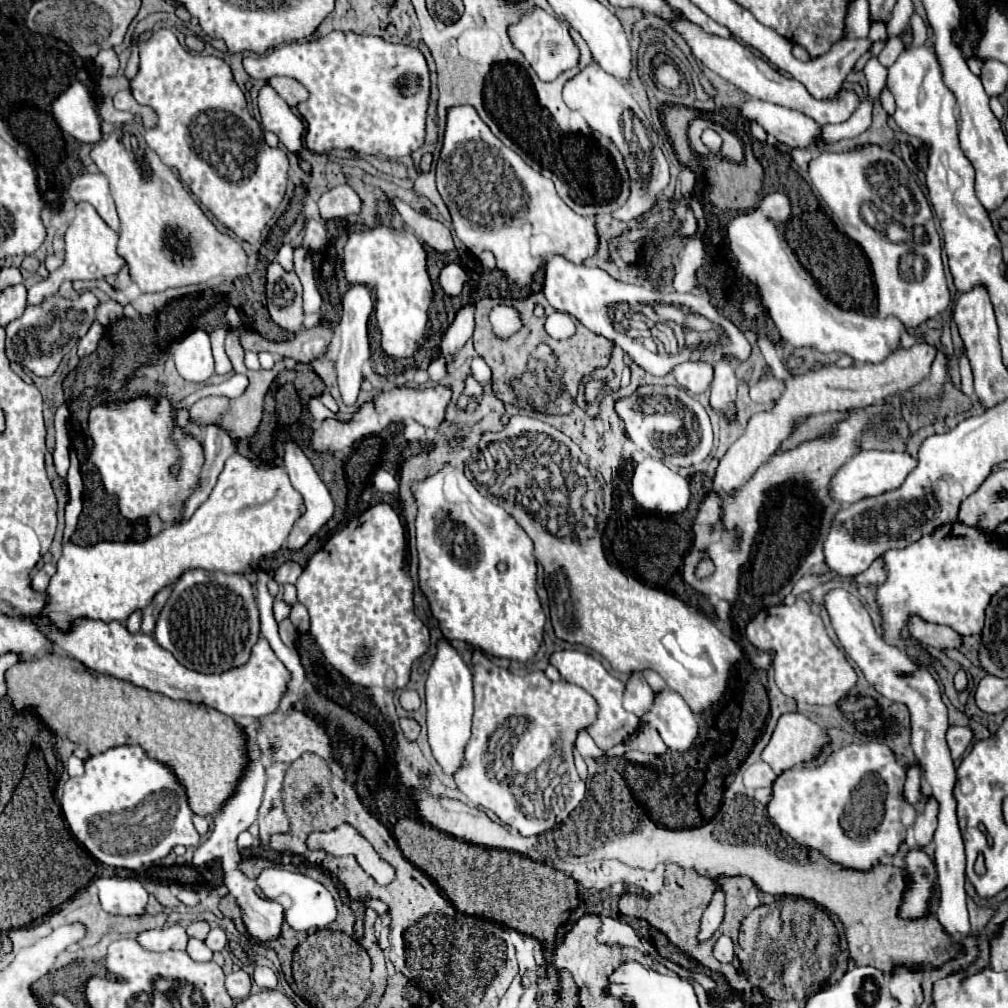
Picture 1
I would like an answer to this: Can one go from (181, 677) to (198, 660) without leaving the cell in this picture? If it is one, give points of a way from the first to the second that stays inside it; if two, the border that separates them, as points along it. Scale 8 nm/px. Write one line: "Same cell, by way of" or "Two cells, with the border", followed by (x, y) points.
Two cells, with the border (158, 645), (173, 654), (185, 668), (190, 668), (203, 674), (220, 674), (238, 666)

